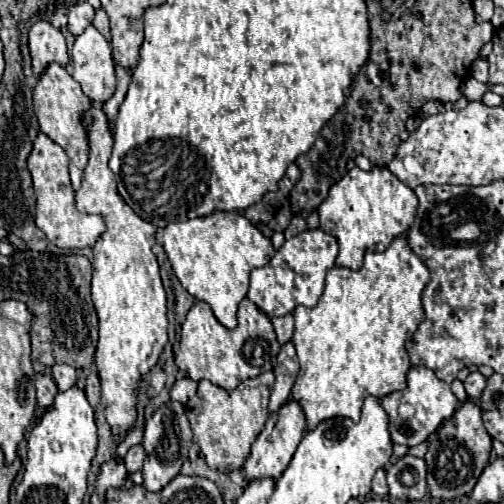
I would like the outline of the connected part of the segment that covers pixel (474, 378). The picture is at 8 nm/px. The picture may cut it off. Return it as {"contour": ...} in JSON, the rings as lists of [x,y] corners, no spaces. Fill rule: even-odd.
{"contour":[[[471,372],[469,376],[467,376],[467,380],[465,380],[465,390],[467,390],[467,394],[469,394],[469,398],[473,398],[473,400],[479,400],[479,396],[481,396],[481,392],[485,390],[485,376],[481,374],[481,372]]]}

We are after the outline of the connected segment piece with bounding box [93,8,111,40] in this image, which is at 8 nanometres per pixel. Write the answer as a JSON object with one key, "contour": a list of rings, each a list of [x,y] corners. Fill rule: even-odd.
{"contour":[[[103,8],[95,12],[93,26],[95,26],[95,28],[97,28],[97,30],[107,38],[107,40],[111,40],[111,34],[109,34],[109,18],[107,18],[107,14],[105,14],[105,10],[103,10]]]}

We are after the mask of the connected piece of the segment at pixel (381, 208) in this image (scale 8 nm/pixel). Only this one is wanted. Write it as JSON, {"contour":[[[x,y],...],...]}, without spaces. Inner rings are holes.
{"contour":[[[355,166],[331,186],[325,202],[321,202],[317,210],[321,230],[333,234],[339,242],[335,264],[359,270],[365,252],[383,252],[395,236],[401,236],[411,228],[417,210],[417,196],[389,168],[375,166],[365,172]]]}

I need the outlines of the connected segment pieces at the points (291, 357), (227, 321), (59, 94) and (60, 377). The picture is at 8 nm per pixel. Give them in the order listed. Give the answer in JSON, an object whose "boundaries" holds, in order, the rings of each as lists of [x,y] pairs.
{"boundaries":[[[[287,342],[281,346],[281,352],[277,356],[277,366],[273,372],[277,380],[271,392],[269,412],[275,412],[289,398],[289,390],[293,388],[293,382],[297,378],[297,354],[293,350],[293,342]]],[[[215,210],[205,218],[173,222],[157,232],[157,242],[165,248],[183,288],[197,300],[211,304],[215,318],[225,328],[237,326],[237,306],[249,290],[249,272],[265,266],[275,254],[271,240],[241,212]]],[[[53,62],[53,64],[49,64],[49,68],[43,72],[43,76],[39,78],[39,82],[35,86],[33,104],[35,104],[35,114],[39,120],[41,132],[47,134],[53,142],[57,142],[69,154],[69,158],[71,158],[69,170],[71,170],[73,190],[79,190],[81,180],[83,180],[83,170],[89,160],[89,142],[87,142],[85,124],[81,122],[81,118],[93,102],[83,94],[81,86],[67,74],[67,70]]],[[[55,364],[51,368],[51,372],[53,372],[53,380],[55,380],[59,390],[69,390],[75,384],[75,380],[77,380],[75,368],[67,366],[67,364]]]]}

